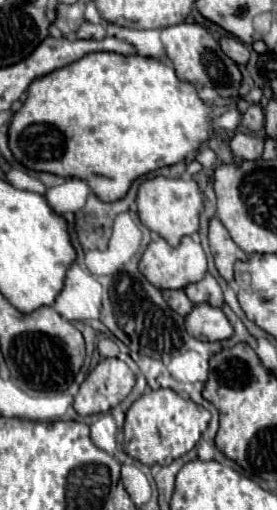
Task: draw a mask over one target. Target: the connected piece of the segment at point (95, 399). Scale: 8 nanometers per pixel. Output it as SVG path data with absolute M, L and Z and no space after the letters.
M101 359L81 383L73 409L79 415L107 413L133 389L135 375L121 359Z

